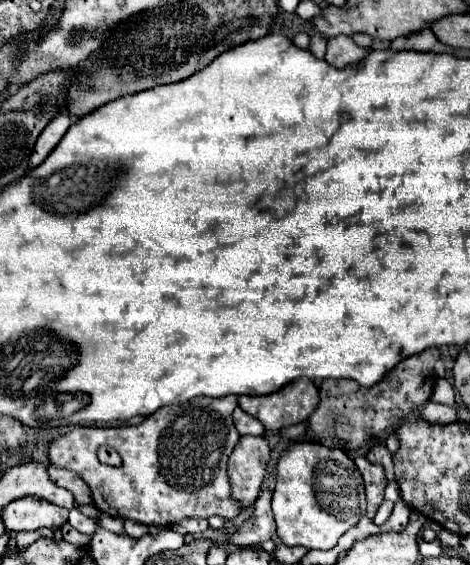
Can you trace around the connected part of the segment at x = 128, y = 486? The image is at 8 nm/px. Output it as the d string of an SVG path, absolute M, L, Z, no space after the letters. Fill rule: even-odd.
M196 396L184 404L164 406L152 416L144 418L138 426L118 426L118 428L92 428L76 426L72 432L52 440L48 448L48 458L52 464L80 474L80 478L90 486L92 500L100 512L120 518L132 518L146 526L174 526L182 518L210 518L222 516L232 520L240 514L240 506L230 498L230 484L226 474L226 462L232 454L240 434L234 428L232 412L238 406L236 396L224 398L204 398ZM102 444L112 446L122 456L122 466L106 466L98 460L96 452Z

